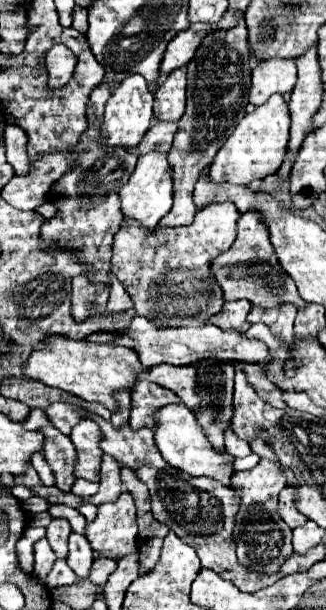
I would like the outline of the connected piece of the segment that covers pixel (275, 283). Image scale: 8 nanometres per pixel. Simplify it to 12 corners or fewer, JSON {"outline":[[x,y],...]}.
{"outline":[[257,213],[211,263],[223,299],[303,307]]}

